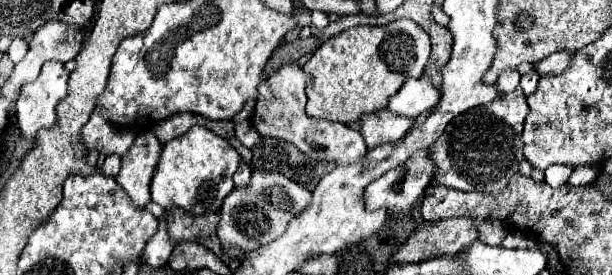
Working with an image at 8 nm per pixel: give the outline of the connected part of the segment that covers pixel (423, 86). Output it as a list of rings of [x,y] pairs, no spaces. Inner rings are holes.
[[[413,78],[401,86],[401,90],[389,100],[387,110],[393,114],[401,114],[409,120],[417,120],[421,114],[433,110],[437,106],[439,90],[425,82],[425,78]]]

